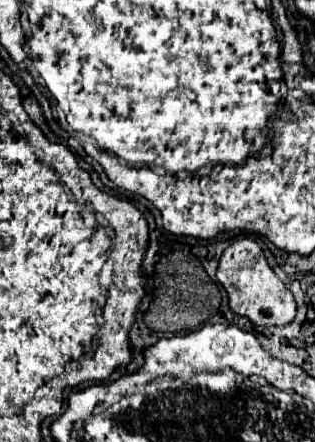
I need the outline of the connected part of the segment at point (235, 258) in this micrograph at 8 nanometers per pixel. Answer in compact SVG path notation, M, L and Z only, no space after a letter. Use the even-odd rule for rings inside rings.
M243 238L230 245L218 265L218 279L228 291L230 309L236 315L250 319L254 325L286 325L296 315L296 301L292 293L284 287L284 283L276 277L276 273L266 263L261 246L251 238Z

